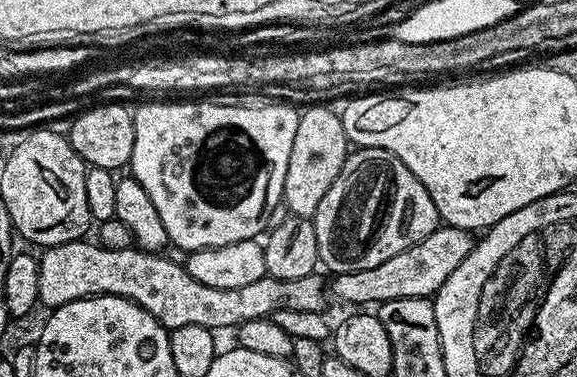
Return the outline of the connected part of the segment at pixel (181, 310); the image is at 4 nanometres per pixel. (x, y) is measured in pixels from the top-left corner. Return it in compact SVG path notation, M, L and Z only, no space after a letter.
M82 238L79 240L72 240L66 244L60 244L54 248L46 248L40 253L37 265L39 266L39 301L42 305L46 304L46 309L52 310L63 306L67 302L75 302L76 300L82 300L88 296L122 296L127 298L131 302L135 302L139 306L143 306L143 310L147 310L147 314L151 314L158 322L162 324L164 328L175 329L179 326L203 326L204 328L212 328L214 330L220 330L220 328L229 328L229 330L236 329L237 325L243 322L249 322L255 318L263 318L264 316L272 317L274 312L283 310L311 310L312 312L321 312L324 309L325 300L327 301L327 284L323 279L320 280L320 275L314 274L307 278L271 278L266 274L263 278L259 278L259 282L251 282L247 286L239 286L235 290L215 290L215 286L203 286L203 282L195 282L195 278L191 278L191 274L185 269L184 263L178 262L177 264L173 260L168 260L168 255L158 254L156 252L143 252L140 248L134 246L127 250L111 250L110 248L101 247L100 243L92 242L88 244L88 239Z

